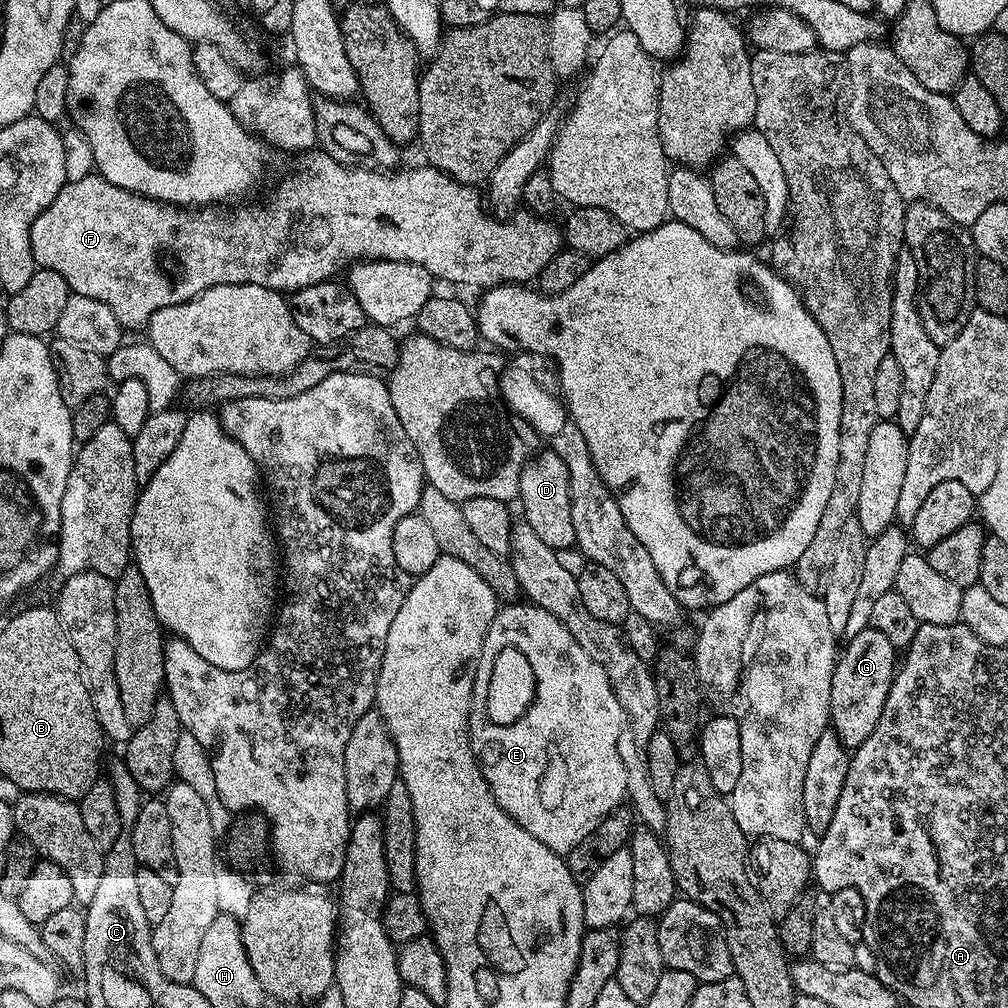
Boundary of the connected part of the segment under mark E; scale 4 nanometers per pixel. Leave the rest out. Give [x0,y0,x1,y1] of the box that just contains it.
[468,602,628,854]

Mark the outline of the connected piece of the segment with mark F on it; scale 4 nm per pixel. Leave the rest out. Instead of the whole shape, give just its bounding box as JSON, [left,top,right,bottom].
[30,150,562,330]

